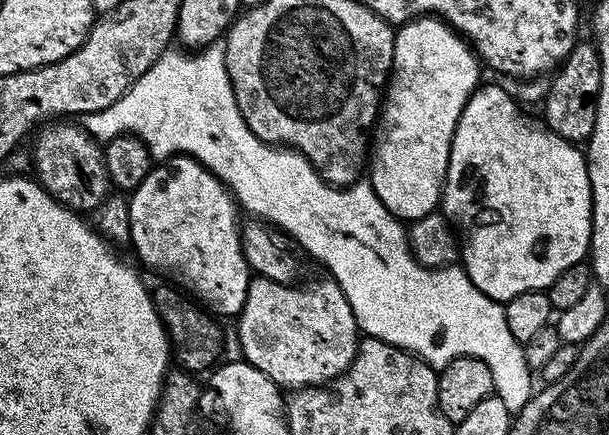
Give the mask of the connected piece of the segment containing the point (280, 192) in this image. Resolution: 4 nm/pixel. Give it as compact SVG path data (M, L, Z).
M221 43L210 44L207 48L197 49L193 54L186 50L174 51L175 50L167 50L163 52L162 55L159 56L158 61L156 61L119 100L112 102L112 106L108 106L99 112L85 113L85 115L81 117L80 124L81 127L86 129L86 133L89 136L93 136L94 139L99 142L105 142L117 136L128 136L133 134L137 136L138 139L145 142L151 157L158 162L168 160L170 157L179 154L183 156L193 156L194 159L200 161L213 176L217 176L218 179L226 185L230 195L234 197L235 201L237 201L245 211L247 208L247 210L254 215L251 217L273 226L279 233L287 232L287 234L282 234L289 237L291 241L294 239L308 255L315 256L316 259L322 260L323 266L334 275L331 276L333 283L338 284L340 290L344 294L344 298L348 298L348 306L352 306L352 314L356 318L358 327L366 336L375 336L377 340L383 340L392 346L403 348L405 352L413 352L414 355L422 357L422 359L431 366L441 366L449 362L449 360L455 360L458 356L475 356L476 358L480 358L488 366L488 370L492 370L494 392L504 402L504 406L508 406L508 410L512 414L517 414L518 411L530 401L532 395L532 387L530 388L532 371L529 365L526 364L523 345L519 344L516 338L512 338L512 330L508 330L508 322L504 318L503 305L499 303L499 301L485 296L484 293L468 279L465 268L461 266L426 268L423 264L418 263L418 261L414 259L414 254L408 239L408 232L404 227L403 221L393 216L384 206L384 202L380 202L380 198L376 195L374 187L370 185L370 183L355 182L349 186L328 184L323 180L320 173L317 172L298 152L285 146L265 144L263 140L256 138L256 134L252 134L252 130L246 125L244 118L240 114L240 110L236 106L232 82L228 78L228 70L226 69L226 50Z

